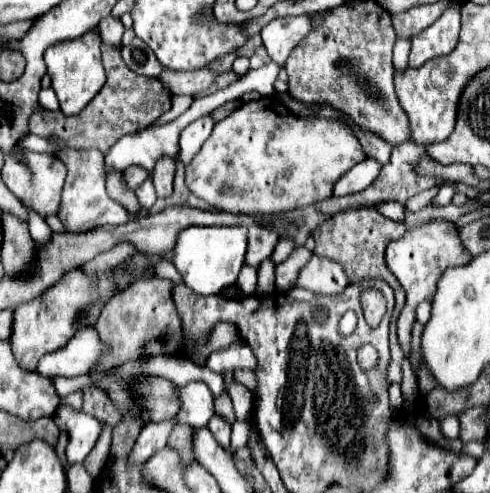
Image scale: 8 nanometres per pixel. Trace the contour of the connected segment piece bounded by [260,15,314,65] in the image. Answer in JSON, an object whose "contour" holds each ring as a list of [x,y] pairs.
{"contour":[[[288,15],[288,17],[276,17],[270,21],[262,31],[262,43],[268,49],[270,57],[284,65],[286,57],[290,55],[292,47],[304,39],[314,27],[314,15]]]}

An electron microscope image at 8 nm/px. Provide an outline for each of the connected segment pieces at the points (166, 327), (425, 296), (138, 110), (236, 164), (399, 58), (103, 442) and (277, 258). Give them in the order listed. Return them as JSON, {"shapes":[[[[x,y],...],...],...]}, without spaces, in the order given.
{"shapes":[[[[144,277],[132,283],[132,287],[128,287],[124,293],[114,295],[104,305],[96,329],[104,343],[110,345],[110,351],[100,359],[96,369],[110,369],[124,363],[126,359],[142,359],[146,355],[176,355],[176,351],[184,349],[180,317],[172,303],[170,291],[172,281],[160,277]]],[[[430,221],[428,225],[406,231],[406,235],[398,241],[392,241],[386,247],[386,267],[392,271],[392,275],[402,283],[402,289],[406,291],[406,305],[398,317],[398,339],[408,355],[410,351],[410,329],[414,323],[414,311],[422,301],[430,301],[436,291],[436,283],[446,267],[456,267],[456,265],[466,265],[470,261],[470,253],[462,247],[456,227],[446,221]]],[[[102,45],[102,61],[106,69],[106,85],[100,89],[100,93],[80,111],[78,115],[62,115],[62,111],[38,111],[30,117],[30,133],[40,137],[58,137],[64,145],[72,149],[100,149],[106,153],[120,137],[136,133],[140,129],[150,127],[164,111],[168,111],[170,105],[170,93],[162,87],[158,79],[148,79],[142,75],[136,75],[126,67],[126,63],[120,57],[118,49],[110,49]]],[[[270,95],[242,103],[232,115],[214,125],[214,131],[202,145],[200,153],[186,167],[186,187],[206,205],[226,213],[278,215],[332,197],[334,183],[364,159],[366,155],[356,135],[340,121],[300,119],[292,115],[276,95]]],[[[396,41],[394,45],[394,65],[404,69],[408,67],[408,51],[410,51],[410,41]]],[[[102,423],[102,433],[100,433],[100,439],[96,441],[96,449],[92,449],[88,459],[84,461],[84,467],[92,477],[100,475],[100,471],[104,469],[110,445],[112,445],[112,425]]],[[[280,237],[278,245],[276,245],[276,251],[272,253],[272,261],[274,261],[274,263],[282,263],[288,255],[292,255],[292,251],[294,251],[296,247],[298,247],[298,245],[294,243],[294,239],[290,239],[290,237]]]]}

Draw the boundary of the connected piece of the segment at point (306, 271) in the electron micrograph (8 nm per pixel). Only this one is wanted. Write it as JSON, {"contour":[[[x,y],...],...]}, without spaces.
{"contour":[[[314,255],[308,261],[308,265],[300,271],[294,287],[302,287],[312,293],[332,295],[332,293],[340,293],[346,285],[348,285],[348,277],[344,275],[340,263]]]}

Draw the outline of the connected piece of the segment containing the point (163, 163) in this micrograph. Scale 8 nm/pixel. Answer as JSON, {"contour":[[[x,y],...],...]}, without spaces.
{"contour":[[[160,157],[156,161],[156,167],[152,169],[150,177],[156,189],[158,197],[168,197],[172,193],[172,181],[174,181],[174,169],[176,169],[176,161],[172,157]]]}

